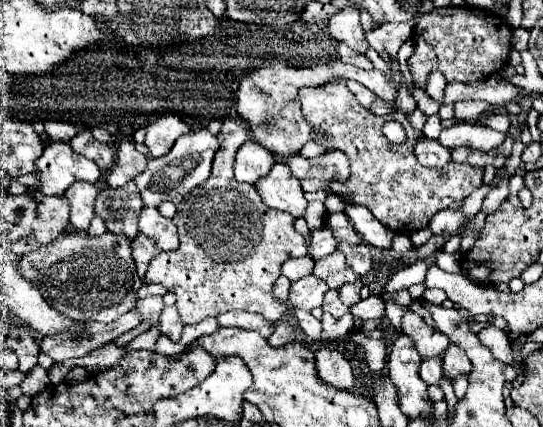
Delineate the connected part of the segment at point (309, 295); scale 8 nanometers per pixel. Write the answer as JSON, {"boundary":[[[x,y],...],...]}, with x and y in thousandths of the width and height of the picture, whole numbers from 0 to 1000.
{"boundary":[[[571,644],[560,653],[549,653],[534,667],[534,691],[530,691],[530,719],[534,724],[560,724],[560,728],[575,728],[582,719],[593,714],[597,686],[604,681],[600,663],[593,663],[593,653]]]}

